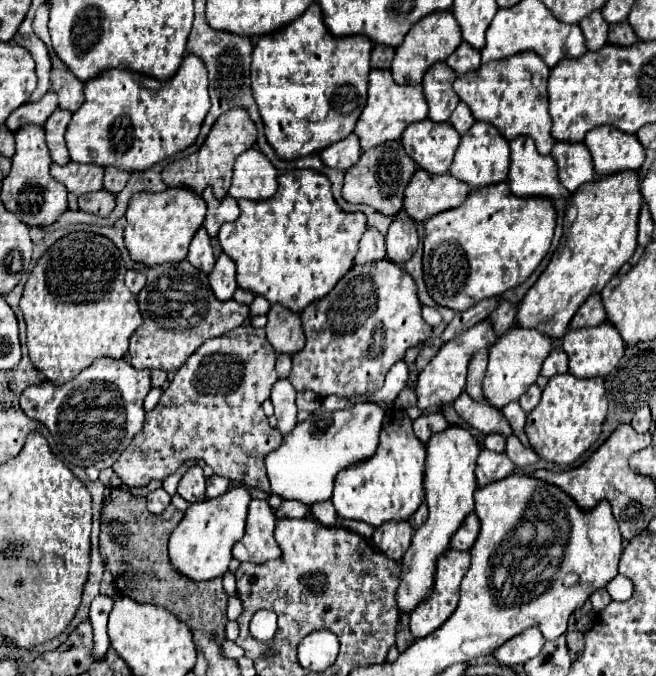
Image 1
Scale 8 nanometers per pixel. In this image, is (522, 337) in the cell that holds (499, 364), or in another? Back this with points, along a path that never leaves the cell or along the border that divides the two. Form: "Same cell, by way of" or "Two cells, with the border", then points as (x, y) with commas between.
Same cell, by way of (513, 355)

